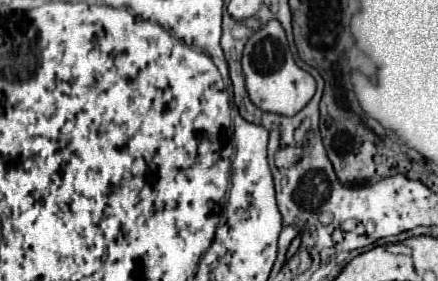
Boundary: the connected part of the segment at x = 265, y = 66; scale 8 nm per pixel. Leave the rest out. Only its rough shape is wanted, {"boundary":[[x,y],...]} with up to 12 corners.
{"boundary":[[268,21],[248,39],[250,101],[296,115],[316,81],[294,63],[286,33]]}

